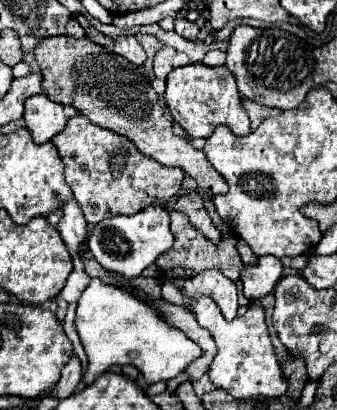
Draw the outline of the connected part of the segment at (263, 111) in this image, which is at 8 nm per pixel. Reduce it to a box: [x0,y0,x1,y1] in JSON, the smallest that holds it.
[242,99,280,129]

